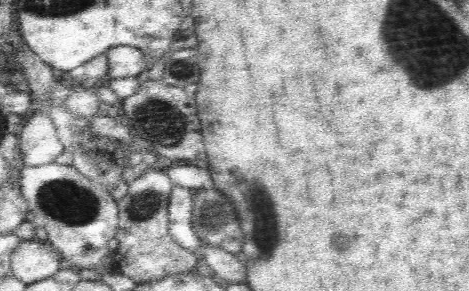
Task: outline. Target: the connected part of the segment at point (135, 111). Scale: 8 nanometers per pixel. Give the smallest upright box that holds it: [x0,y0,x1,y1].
[120,79,205,160]

